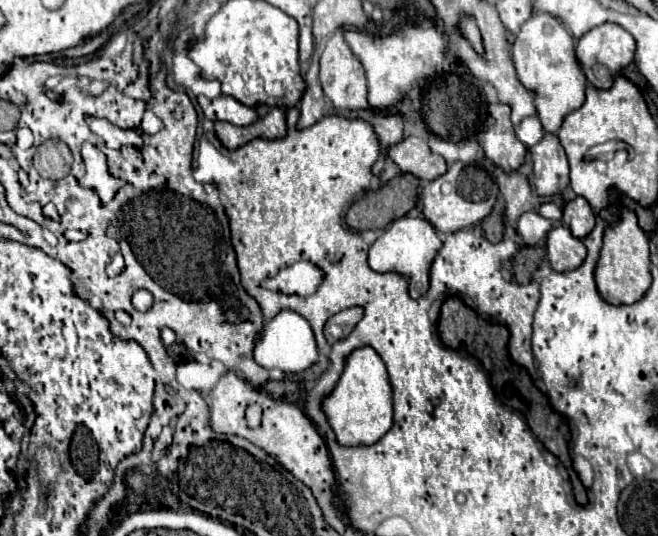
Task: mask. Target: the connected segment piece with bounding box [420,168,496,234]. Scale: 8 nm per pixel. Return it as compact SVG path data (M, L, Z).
M450 168L444 176L428 182L424 188L422 188L422 214L424 218L438 230L438 232L456 232L456 230L462 230L466 226L474 226L478 224L482 218L486 218L490 212L492 212L492 206L496 202L496 194L492 192L486 200L482 202L470 202L466 198L462 198L456 190L456 174L454 170Z

